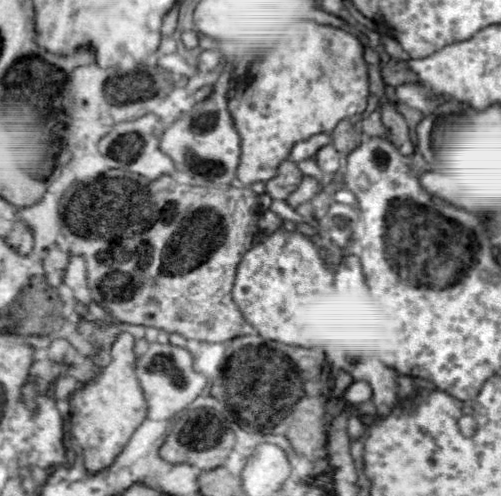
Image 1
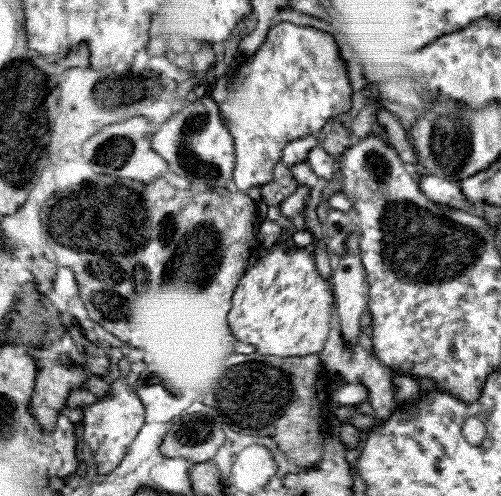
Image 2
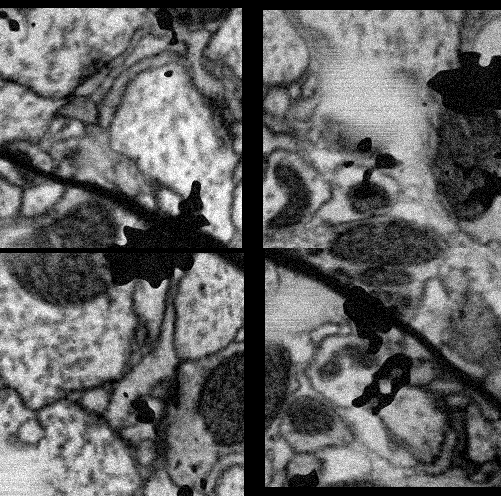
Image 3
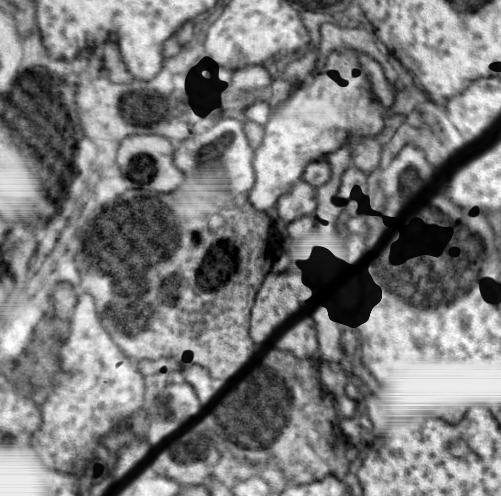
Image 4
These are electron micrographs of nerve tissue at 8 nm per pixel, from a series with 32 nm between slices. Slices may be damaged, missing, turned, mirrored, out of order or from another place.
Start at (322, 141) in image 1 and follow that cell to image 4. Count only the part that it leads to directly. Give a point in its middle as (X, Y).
(316, 173)

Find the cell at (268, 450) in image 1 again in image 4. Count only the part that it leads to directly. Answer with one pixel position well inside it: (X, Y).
(251, 493)

